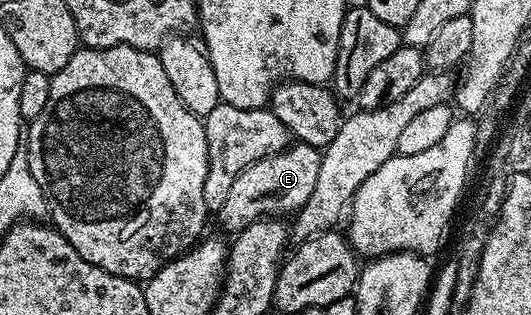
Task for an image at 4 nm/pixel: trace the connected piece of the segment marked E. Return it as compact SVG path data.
M296 141L279 154L270 154L257 164L249 164L237 180L233 180L233 188L229 188L229 196L225 196L225 204L217 211L219 222L227 230L238 232L249 224L268 216L294 215L309 200L313 188L317 188L317 168L321 168L320 151L314 146Z

